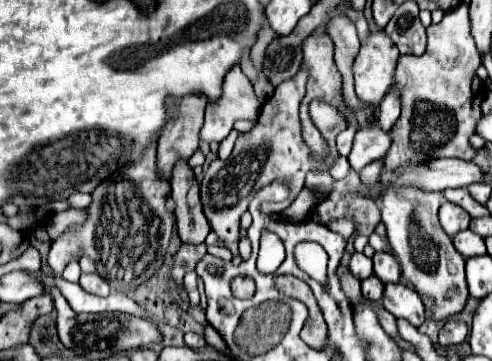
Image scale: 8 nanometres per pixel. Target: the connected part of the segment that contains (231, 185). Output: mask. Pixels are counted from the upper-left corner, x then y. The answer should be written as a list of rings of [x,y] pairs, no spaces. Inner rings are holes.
[[[299,71],[293,79],[281,83],[275,89],[273,97],[261,107],[261,115],[257,119],[257,125],[249,133],[239,135],[231,157],[227,161],[213,159],[209,169],[203,175],[203,181],[201,181],[203,213],[205,213],[211,229],[219,237],[219,241],[225,243],[225,247],[233,253],[233,257],[239,257],[239,251],[237,251],[239,219],[249,207],[249,201],[253,197],[253,187],[257,193],[259,189],[263,189],[271,181],[287,181],[287,185],[289,185],[289,199],[285,201],[285,205],[287,205],[301,191],[307,171],[311,171],[311,169],[327,171],[339,155],[335,149],[335,137],[343,129],[347,129],[347,121],[333,107],[329,109],[329,105],[325,105],[321,101],[311,103],[311,115],[313,115],[313,123],[317,125],[323,139],[327,141],[327,147],[329,147],[327,159],[325,161],[313,159],[307,143],[301,137],[301,121],[299,121],[297,109],[299,109],[301,99],[305,97],[305,83],[307,83],[305,71]]]

